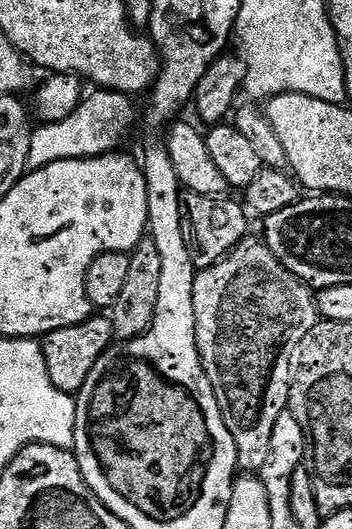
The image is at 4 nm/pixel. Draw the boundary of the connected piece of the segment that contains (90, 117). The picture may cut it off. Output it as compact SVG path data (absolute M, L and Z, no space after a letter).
M99 89L94 94L81 101L78 109L64 120L56 123L42 122L35 125L31 132L31 148L28 153L27 164L30 170L39 170L48 164L56 164L60 160L80 160L81 158L99 158L101 154L109 154L114 146L130 130L134 122L134 106L131 95L121 94L115 90Z

